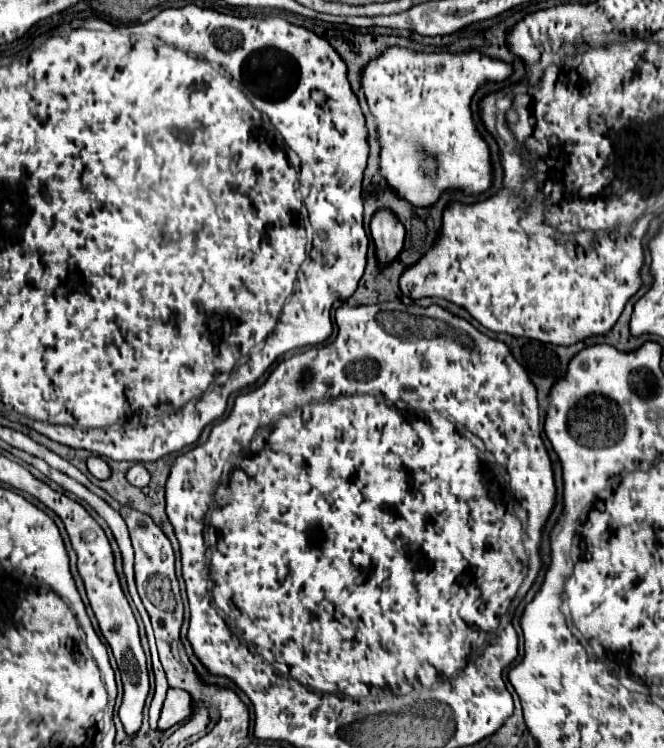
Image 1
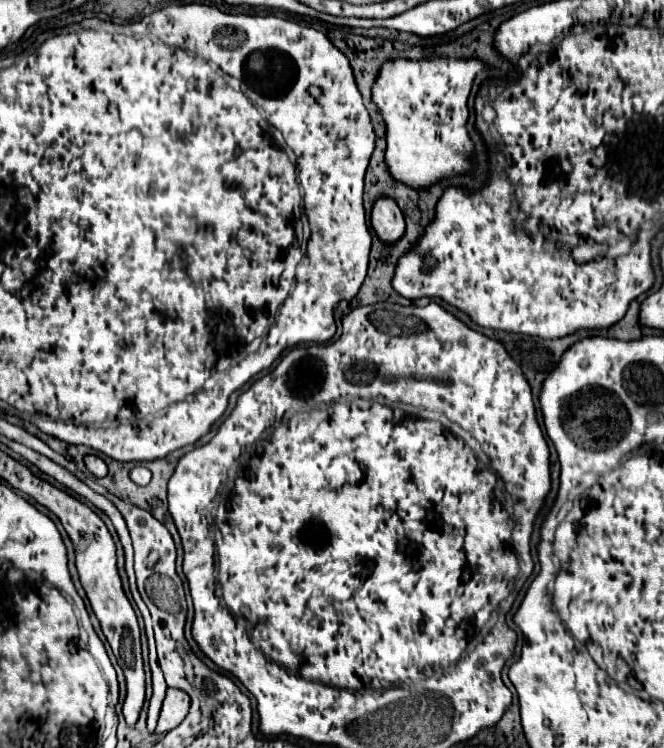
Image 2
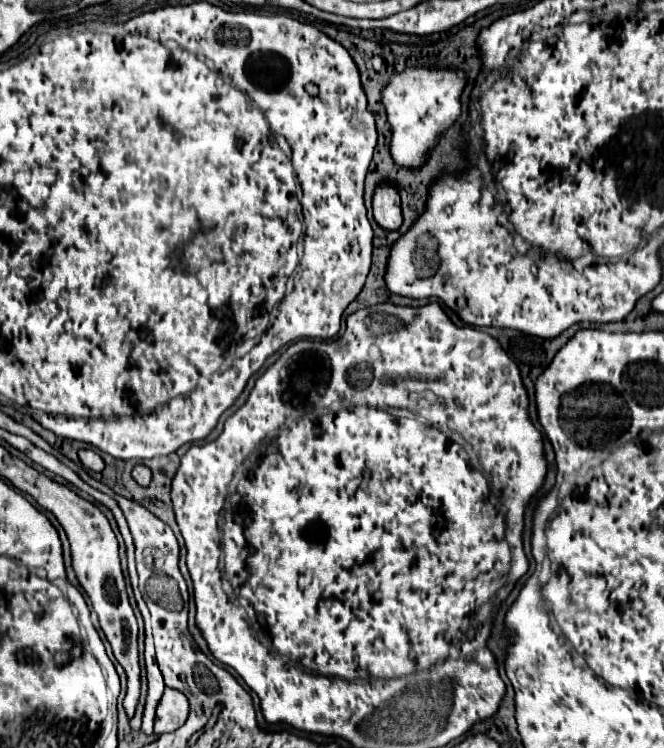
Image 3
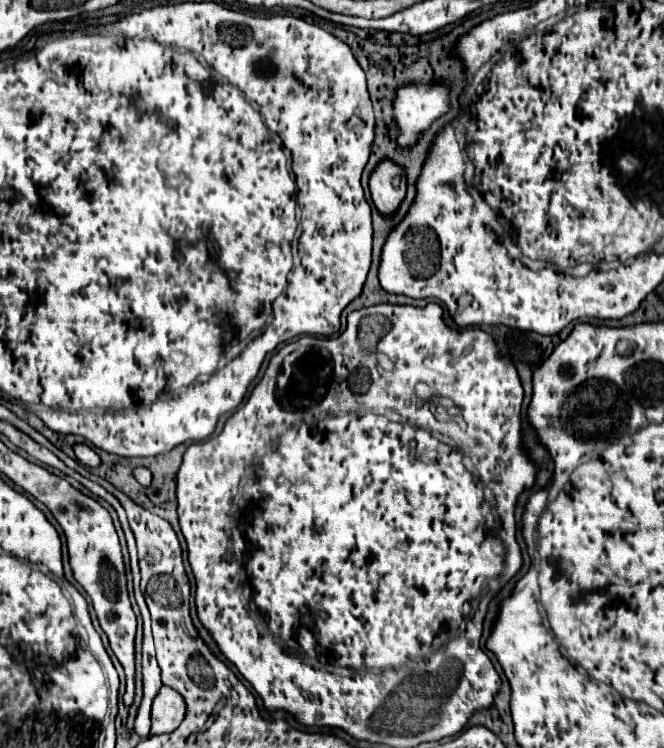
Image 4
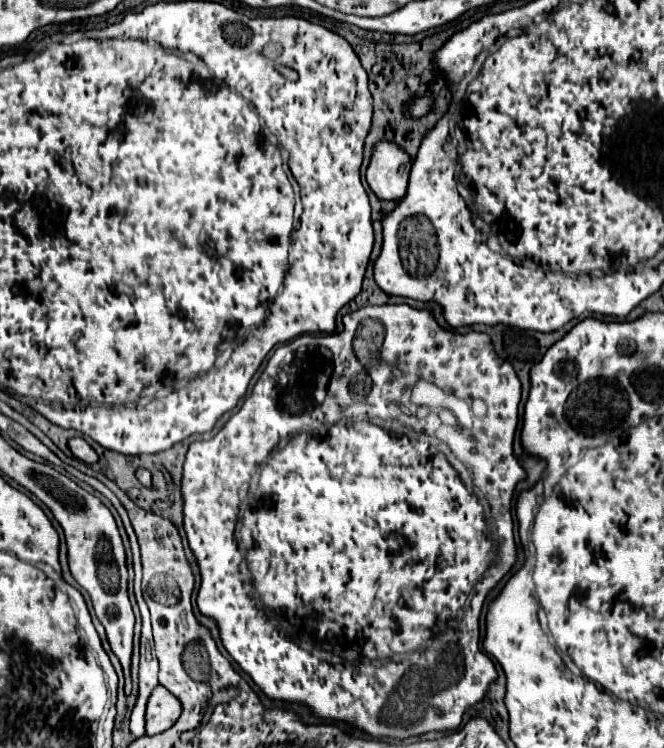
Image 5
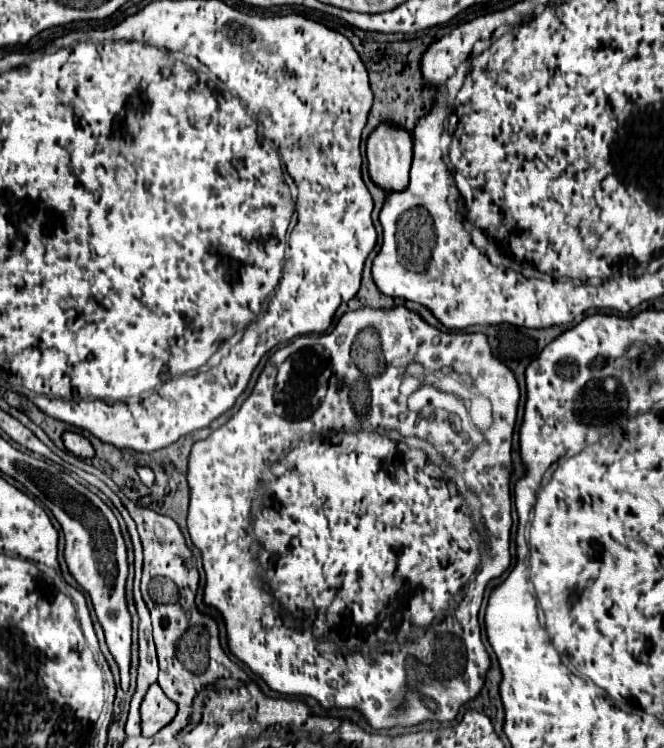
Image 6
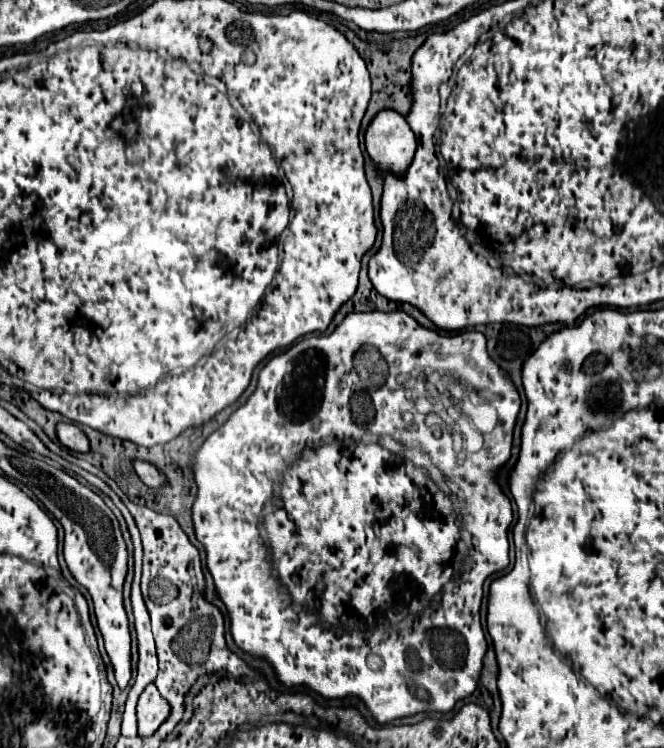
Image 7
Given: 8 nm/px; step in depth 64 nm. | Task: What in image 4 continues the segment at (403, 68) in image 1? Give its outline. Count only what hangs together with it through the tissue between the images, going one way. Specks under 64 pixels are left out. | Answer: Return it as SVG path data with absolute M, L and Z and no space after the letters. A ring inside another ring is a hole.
M406 84L398 88L398 98L394 100L394 120L400 126L400 146L410 146L418 140L420 132L426 130L434 118L440 118L448 110L448 88L442 84Z

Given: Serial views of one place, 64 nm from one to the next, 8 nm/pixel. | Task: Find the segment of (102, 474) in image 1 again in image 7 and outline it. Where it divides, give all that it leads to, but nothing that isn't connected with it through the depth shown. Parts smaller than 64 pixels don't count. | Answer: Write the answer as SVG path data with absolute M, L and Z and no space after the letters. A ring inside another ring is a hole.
M60 422L56 426L56 436L58 436L60 444L66 446L66 448L70 448L70 450L76 450L76 452L88 452L90 450L86 434L76 424Z

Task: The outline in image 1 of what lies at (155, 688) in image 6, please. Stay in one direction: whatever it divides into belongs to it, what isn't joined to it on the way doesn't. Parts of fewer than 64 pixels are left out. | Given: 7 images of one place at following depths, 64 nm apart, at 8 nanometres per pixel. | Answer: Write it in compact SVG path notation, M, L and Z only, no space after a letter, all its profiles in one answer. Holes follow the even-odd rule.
M170 688L162 706L162 714L158 720L158 730L168 730L180 722L184 722L192 712L192 696L186 690Z

